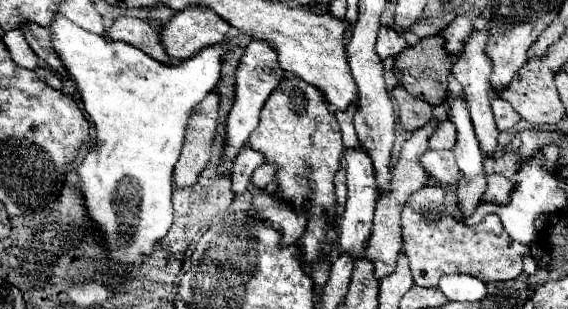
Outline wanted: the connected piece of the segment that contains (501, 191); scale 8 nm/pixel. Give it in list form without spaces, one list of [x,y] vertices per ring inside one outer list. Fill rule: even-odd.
[[[488,175],[486,177],[488,181],[488,187],[486,187],[486,193],[482,195],[482,201],[492,201],[492,203],[506,203],[510,199],[510,191],[514,187],[514,183],[510,179],[506,179],[504,175]]]

